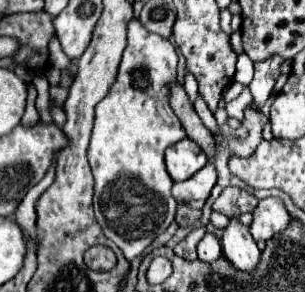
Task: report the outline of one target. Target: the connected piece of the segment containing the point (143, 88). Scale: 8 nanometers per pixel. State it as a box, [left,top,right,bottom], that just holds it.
[88,18,186,262]

